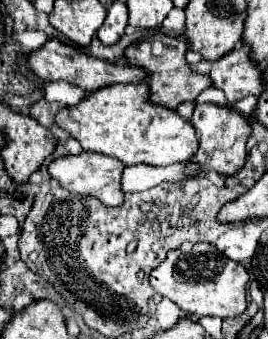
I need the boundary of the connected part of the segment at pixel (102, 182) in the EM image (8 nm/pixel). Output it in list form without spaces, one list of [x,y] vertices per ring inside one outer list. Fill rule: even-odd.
[[[84,151],[80,155],[66,155],[66,157],[58,157],[50,163],[48,167],[52,179],[56,179],[60,183],[60,187],[72,191],[72,193],[80,193],[80,195],[92,195],[96,199],[100,199],[104,205],[108,207],[116,207],[122,205],[124,201],[124,193],[120,187],[120,179],[122,179],[122,171],[124,171],[124,163],[120,163],[118,159],[106,157],[102,153],[90,153]]]

